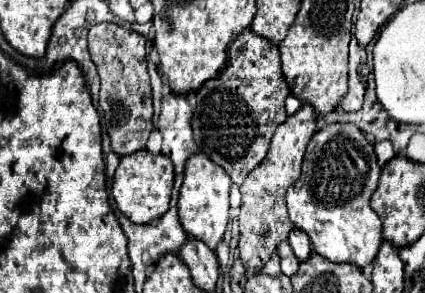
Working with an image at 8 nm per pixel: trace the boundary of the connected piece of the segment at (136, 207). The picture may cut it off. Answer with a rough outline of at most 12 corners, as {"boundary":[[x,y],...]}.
{"boundary":[[140,149],[120,157],[112,183],[134,223],[168,211],[172,161]]}

